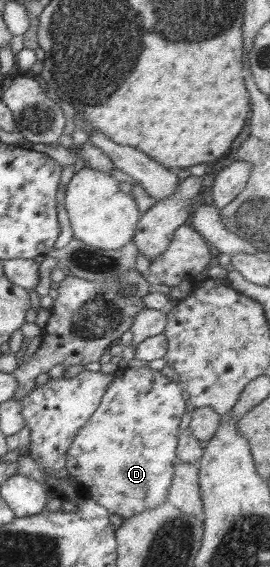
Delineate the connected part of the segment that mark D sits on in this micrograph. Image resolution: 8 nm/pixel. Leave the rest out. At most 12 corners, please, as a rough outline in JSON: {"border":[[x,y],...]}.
{"border":[[115,375],[66,470],[123,519],[168,501],[182,386]]}

